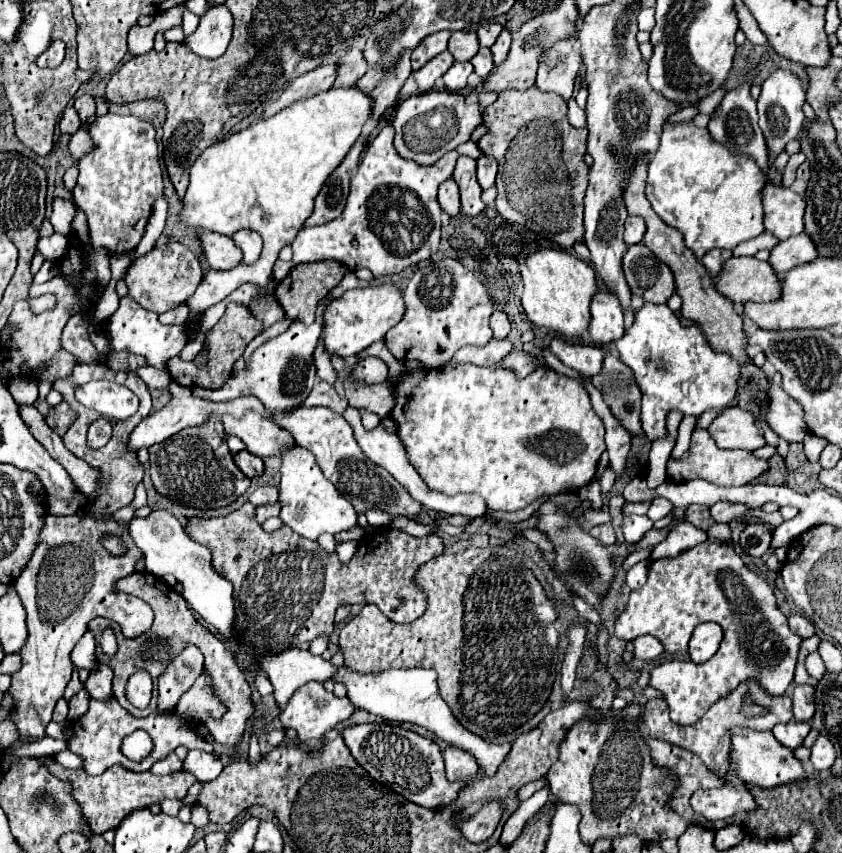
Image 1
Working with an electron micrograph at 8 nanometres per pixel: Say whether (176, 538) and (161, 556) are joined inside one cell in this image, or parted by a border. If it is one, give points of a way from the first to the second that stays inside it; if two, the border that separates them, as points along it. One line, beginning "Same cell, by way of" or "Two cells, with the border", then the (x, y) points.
Same cell, by way of (169, 547)

